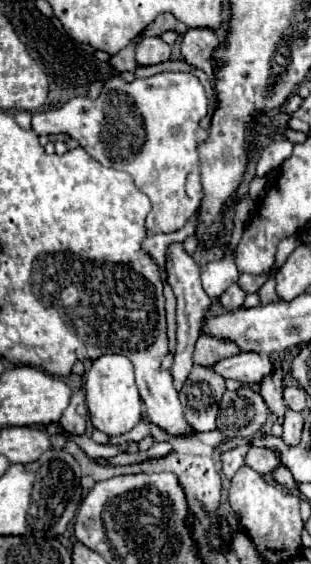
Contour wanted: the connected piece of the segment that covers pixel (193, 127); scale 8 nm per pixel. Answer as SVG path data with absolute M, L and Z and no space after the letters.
M159 72L133 82L113 76L103 84L97 100L77 96L59 110L33 114L33 130L45 136L69 134L99 164L131 174L137 188L151 200L145 228L151 234L159 234L183 228L199 210L203 190L197 196L189 196L185 186L189 176L199 172L197 148L209 138L209 132L199 122L207 114L207 92L191 72Z

